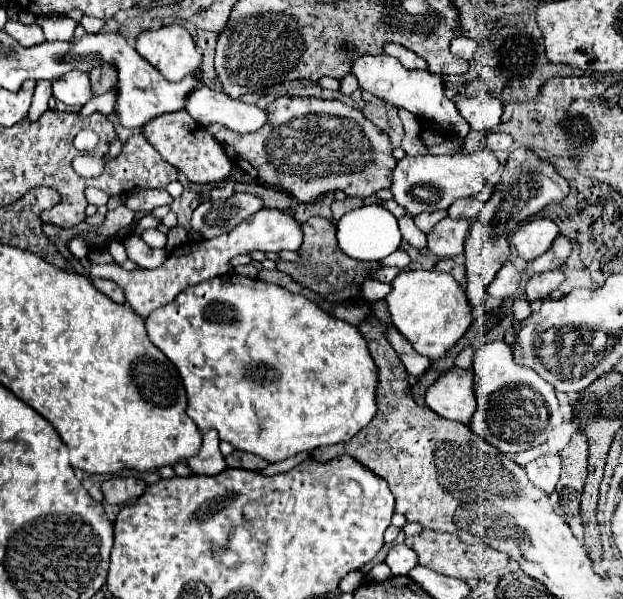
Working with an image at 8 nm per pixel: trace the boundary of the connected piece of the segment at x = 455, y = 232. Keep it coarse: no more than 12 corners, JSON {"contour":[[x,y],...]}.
{"contour":[[445,217],[427,233],[437,257],[457,257],[471,219]]}

